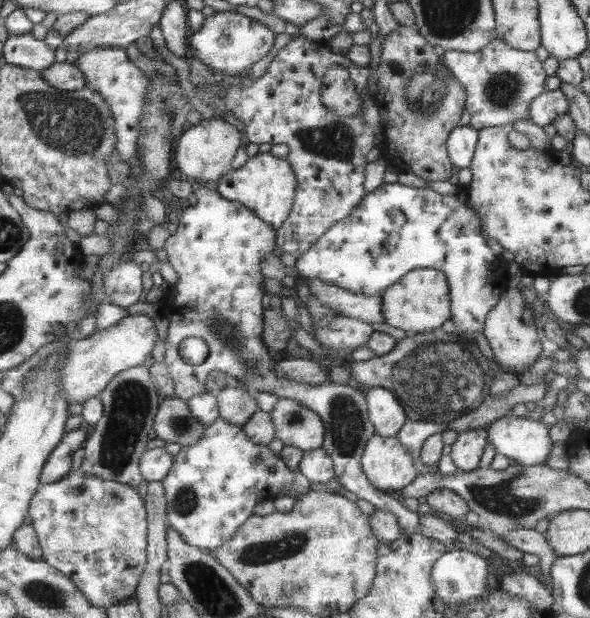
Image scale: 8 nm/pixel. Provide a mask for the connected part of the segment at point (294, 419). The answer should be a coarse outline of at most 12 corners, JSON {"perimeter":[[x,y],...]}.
{"perimeter":[[293,399],[271,413],[276,438],[310,451],[324,446],[320,414]]}

